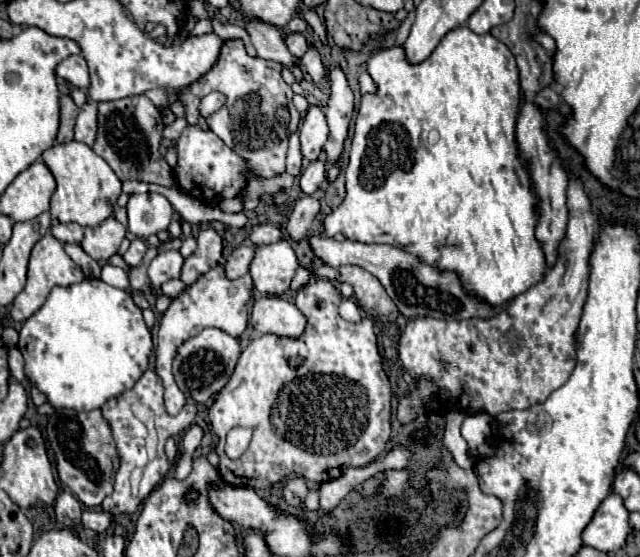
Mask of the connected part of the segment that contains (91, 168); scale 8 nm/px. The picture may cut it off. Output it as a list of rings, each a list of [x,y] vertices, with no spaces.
[[[69,142],[55,144],[41,154],[41,160],[51,170],[57,188],[51,196],[51,216],[59,222],[77,222],[81,226],[97,226],[113,214],[113,206],[121,194],[121,180],[109,164],[97,156],[87,144]]]

